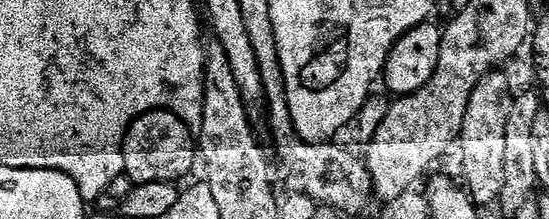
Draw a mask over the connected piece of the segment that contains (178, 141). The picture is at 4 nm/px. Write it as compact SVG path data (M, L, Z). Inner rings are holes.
M151 110L134 122L127 135L125 164L125 177L131 178L131 183L143 186L149 182L173 182L181 183L181 178L194 166L194 146L196 150L196 138L190 135L191 127L177 114L171 114L168 110Z

